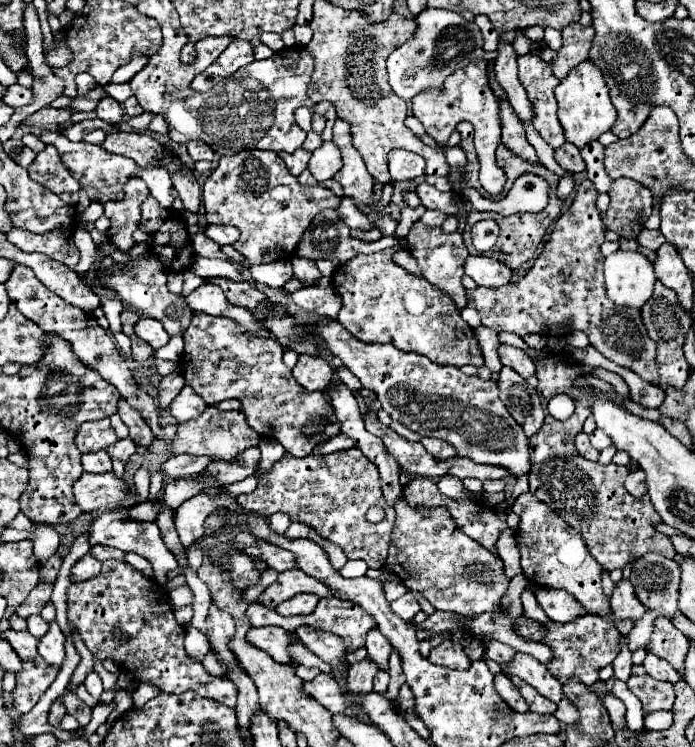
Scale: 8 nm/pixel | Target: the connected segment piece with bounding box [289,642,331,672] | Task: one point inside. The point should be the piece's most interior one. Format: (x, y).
(301, 656)

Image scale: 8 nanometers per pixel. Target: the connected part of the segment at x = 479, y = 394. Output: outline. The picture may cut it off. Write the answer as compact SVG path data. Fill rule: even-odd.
M323 320L317 324L325 348L343 360L365 388L377 394L383 410L421 436L443 438L457 448L457 456L507 468L515 478L529 474L529 438L511 418L499 398L497 382L467 376L455 366L437 366L429 358L409 354L393 344L365 344L353 338L339 322Z

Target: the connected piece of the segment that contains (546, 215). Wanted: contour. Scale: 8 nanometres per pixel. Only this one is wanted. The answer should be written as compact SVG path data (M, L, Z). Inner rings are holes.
M551 188L551 190L549 190L549 204L547 204L547 208L543 208L543 210L537 212L537 214L511 214L511 216L497 216L497 214L495 214L493 218L497 220L497 224L499 224L499 228L501 228L501 234L499 234L499 238L497 238L497 244L495 244L491 250L487 250L487 252L477 252L475 246L471 244L471 236L469 236L469 230L471 230L471 206L467 204L467 224L465 224L463 238L465 238L465 244L467 244L467 248L469 248L469 254L491 256L491 258L499 260L501 264L505 264L505 266L511 268L511 270L521 268L527 260L533 258L533 254L535 254L535 250L537 250L537 244L543 242L549 224L551 224L553 220L557 220L557 216L561 214L563 202L557 198L555 190L557 190L557 188Z

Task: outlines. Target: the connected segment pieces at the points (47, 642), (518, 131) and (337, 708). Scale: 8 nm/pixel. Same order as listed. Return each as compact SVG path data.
M53 620L49 624L47 634L43 638L39 638L39 644L37 644L37 650L45 658L47 664L55 664L55 666L63 664L63 660L65 660L65 640L67 638L65 638L63 630Z
M499 100L499 108L501 108L501 122L503 122L503 144L519 158L531 162L531 164L541 164L537 154L535 154L535 148L527 142L525 138L525 130L523 130L523 124L521 120L515 116L513 108L509 102L503 102Z
M319 674L317 678L303 682L303 692L319 700L319 704L325 706L331 714L339 714L347 708L347 696L341 692L339 684L329 674Z

